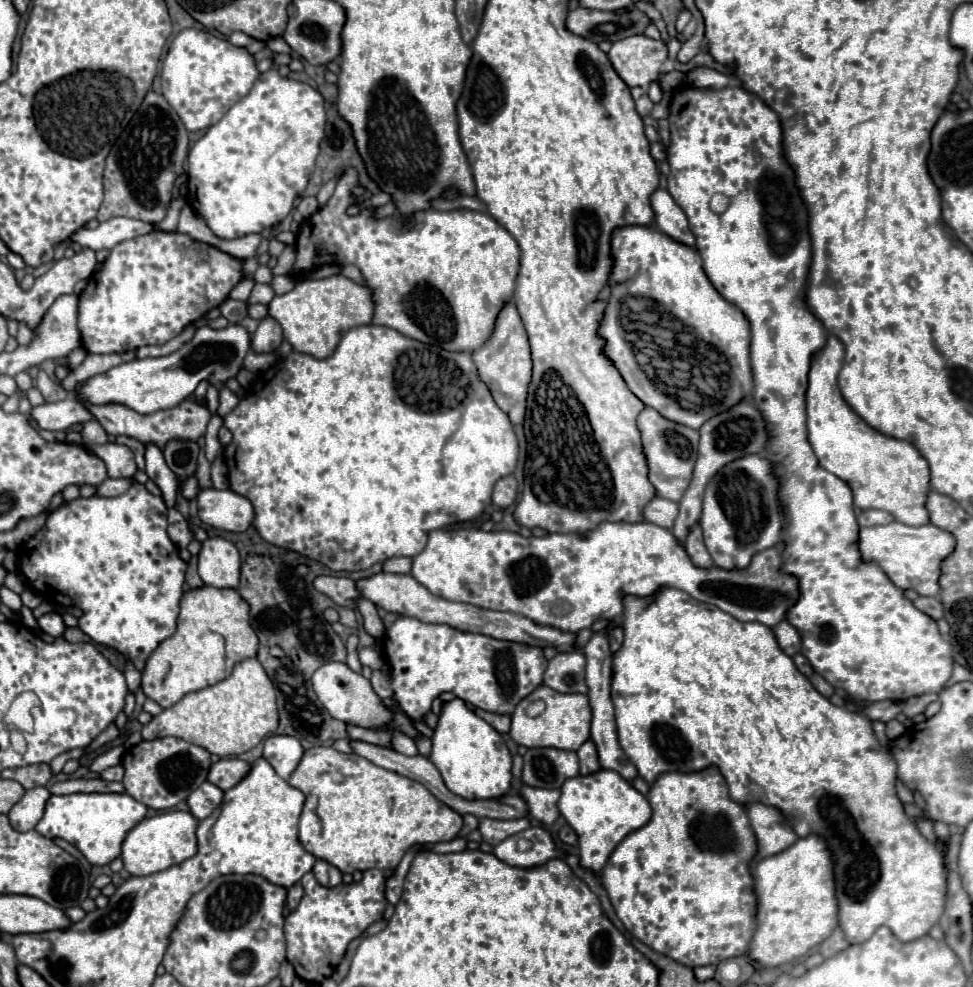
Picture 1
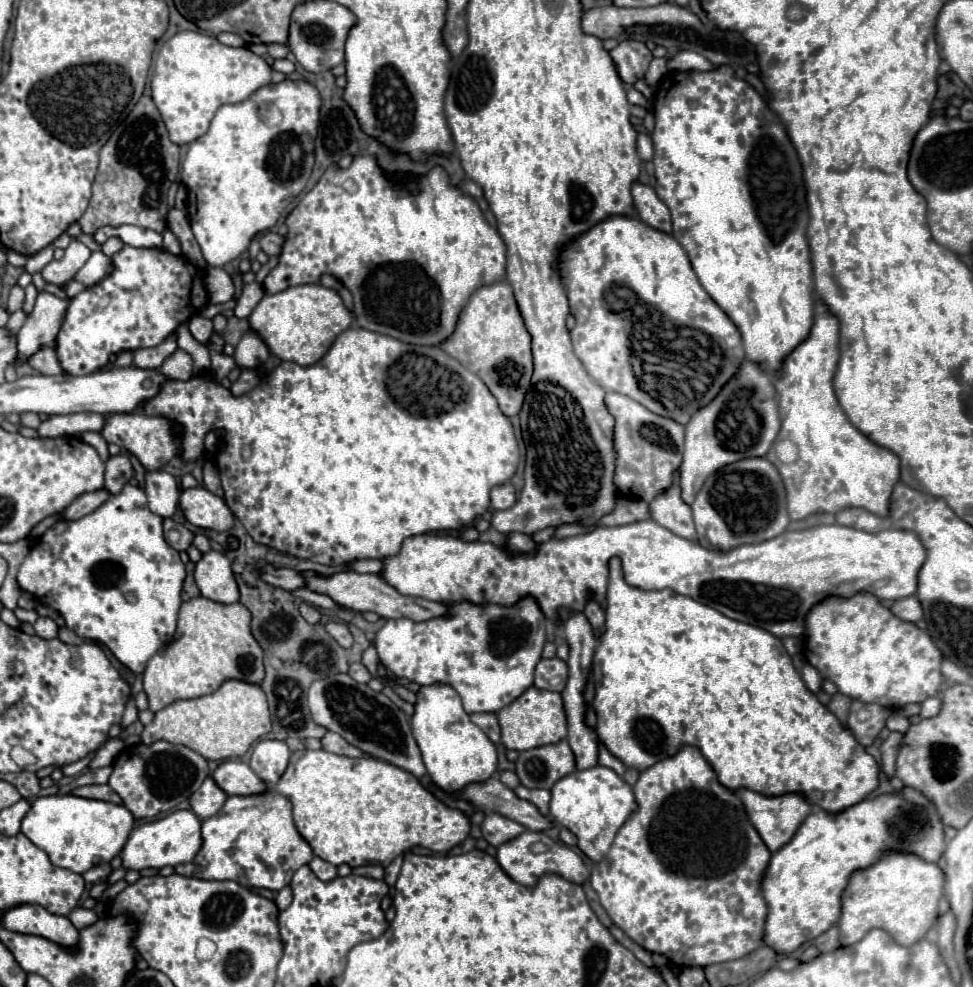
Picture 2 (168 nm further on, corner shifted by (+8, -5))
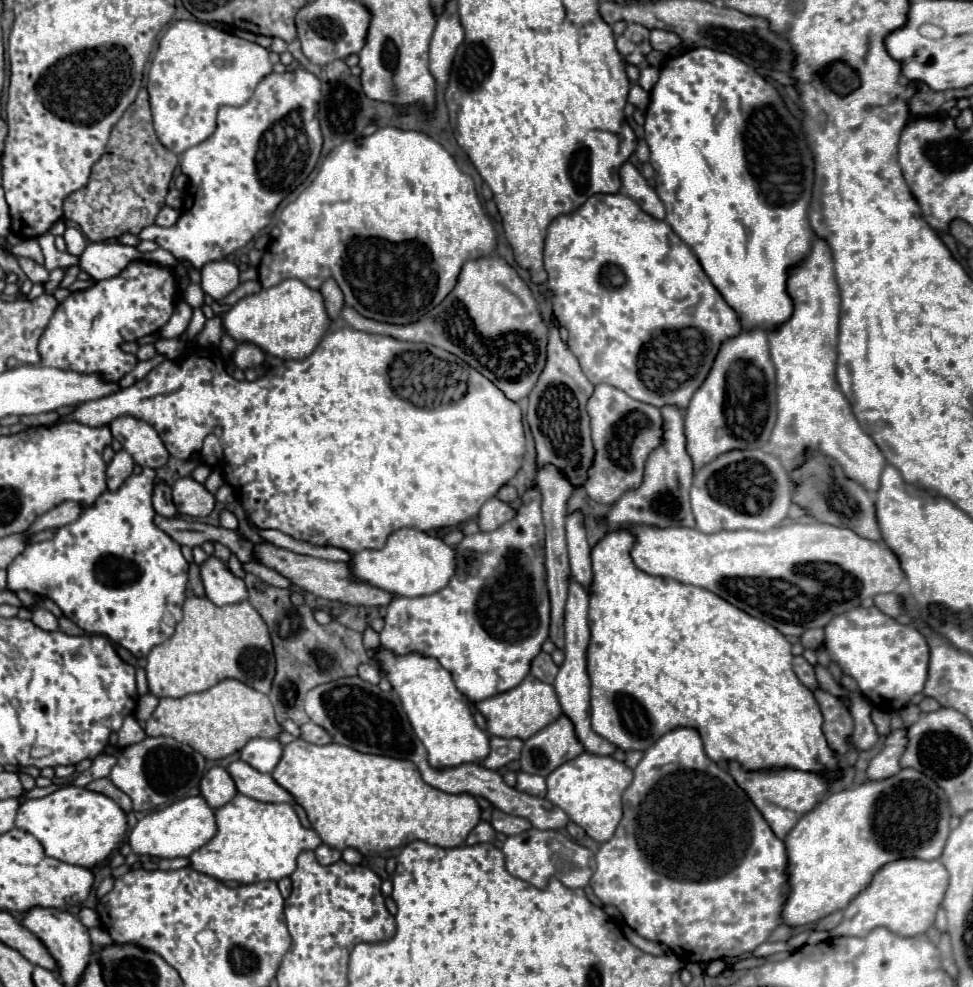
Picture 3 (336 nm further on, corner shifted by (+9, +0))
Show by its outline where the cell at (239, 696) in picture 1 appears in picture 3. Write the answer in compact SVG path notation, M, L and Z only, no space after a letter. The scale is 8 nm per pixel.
M222 680L216 686L184 698L162 698L146 720L148 736L170 736L190 744L206 760L220 760L244 748L252 738L278 738L282 726L274 718L270 698L240 680Z

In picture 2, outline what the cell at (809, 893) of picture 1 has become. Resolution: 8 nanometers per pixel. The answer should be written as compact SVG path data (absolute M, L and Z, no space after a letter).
M905 787L903 793L881 795L877 799L865 799L837 815L831 815L825 811L807 815L807 819L797 829L795 837L785 847L781 847L779 851L771 855L771 861L763 873L761 891L769 907L763 943L777 953L793 953L803 943L817 939L821 933L833 927L841 913L841 893L847 885L849 875L855 869L865 869L873 865L887 849L915 853L923 857L925 861L937 861L941 853L945 851L943 823L935 811L935 805L911 787Z

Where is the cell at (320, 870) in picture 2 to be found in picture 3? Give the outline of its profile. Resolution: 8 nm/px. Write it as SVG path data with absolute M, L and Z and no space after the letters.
M322 844L322 846L316 848L316 860L318 860L320 864L324 864L324 866L330 866L330 864L338 862L340 858L342 858L342 852L336 850L336 848L330 848L330 846L326 846L326 844Z

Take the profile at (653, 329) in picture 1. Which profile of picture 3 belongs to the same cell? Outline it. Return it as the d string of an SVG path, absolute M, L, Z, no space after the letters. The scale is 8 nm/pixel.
M622 192L590 196L582 204L582 208L576 208L570 214L554 218L552 224L548 226L548 234L546 234L546 242L544 242L544 270L548 274L546 284L548 284L550 292L552 292L554 318L556 318L556 322L560 326L564 326L568 330L568 348L578 358L586 378L592 384L610 384L614 388L620 388L622 392L626 392L634 400L640 400L640 402L646 402L646 404L652 404L652 406L658 406L658 408L662 408L666 404L686 408L692 394L700 388L700 384L708 376L708 372L712 368L712 362L714 362L714 358L718 354L720 344L724 340L728 340L732 336L738 336L742 332L738 314L726 304L722 294L714 288L714 284L710 282L710 278L702 270L702 266L700 266L696 254L692 252L692 248L686 242L682 242L664 220L652 218L650 214L646 214L638 206L636 200L632 200L630 196L626 196Z

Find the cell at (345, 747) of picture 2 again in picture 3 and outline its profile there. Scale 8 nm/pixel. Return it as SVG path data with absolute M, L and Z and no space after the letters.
M306 722L300 726L300 738L306 742L312 742L312 744L330 744L332 742L330 734L314 722Z

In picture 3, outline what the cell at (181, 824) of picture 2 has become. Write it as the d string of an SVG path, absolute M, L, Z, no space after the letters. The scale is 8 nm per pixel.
M190 796L146 814L130 832L130 846L136 854L148 854L158 858L180 858L190 856L194 850L204 846L216 834L214 808L206 804L202 796Z

